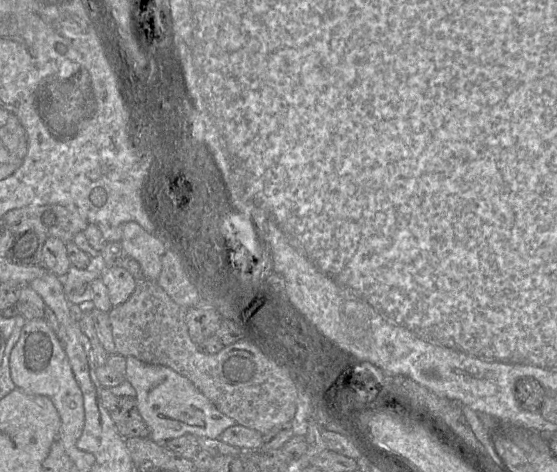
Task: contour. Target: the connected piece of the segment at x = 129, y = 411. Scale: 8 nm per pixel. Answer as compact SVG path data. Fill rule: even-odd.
M120 396L110 416L119 434L123 438L150 437L150 430L140 415L135 397Z

